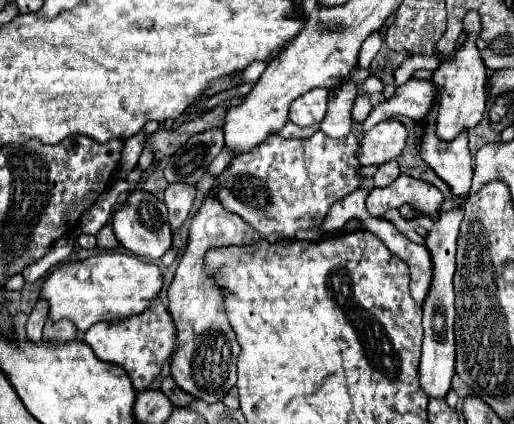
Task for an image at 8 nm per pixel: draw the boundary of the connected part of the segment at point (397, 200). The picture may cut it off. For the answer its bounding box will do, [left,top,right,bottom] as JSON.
[367,175,443,217]

